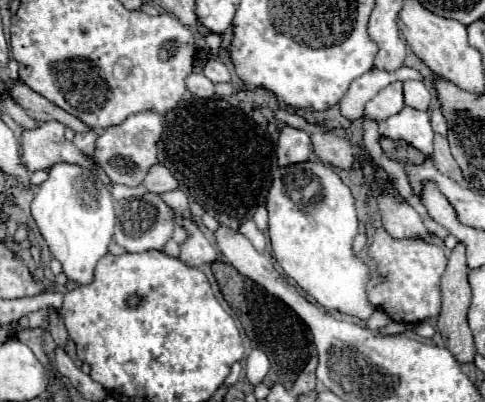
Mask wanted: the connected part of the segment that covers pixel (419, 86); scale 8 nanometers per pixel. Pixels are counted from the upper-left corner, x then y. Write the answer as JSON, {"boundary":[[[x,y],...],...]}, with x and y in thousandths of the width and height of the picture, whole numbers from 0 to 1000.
{"boundary":[[[831,201],[831,241],[835,241],[835,261],[864,276],[885,276],[889,236],[868,201]]]}

